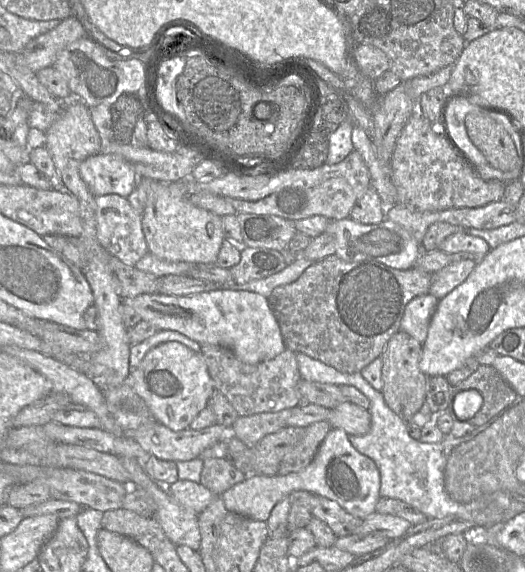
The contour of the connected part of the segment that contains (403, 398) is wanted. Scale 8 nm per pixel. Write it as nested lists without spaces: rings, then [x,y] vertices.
[[[402,330],[392,336],[381,355],[384,400],[406,422],[420,411],[426,400],[428,376],[419,368],[421,355],[422,344]]]

